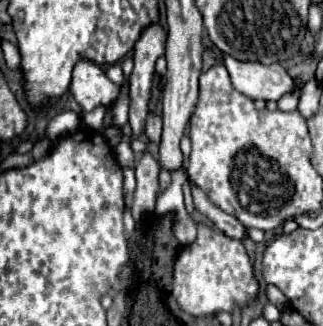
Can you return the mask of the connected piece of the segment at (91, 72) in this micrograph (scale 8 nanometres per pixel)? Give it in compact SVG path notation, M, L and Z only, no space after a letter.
M79 60L73 68L71 94L79 102L83 112L91 112L97 106L109 106L117 98L117 84L113 84L103 68L91 60Z

